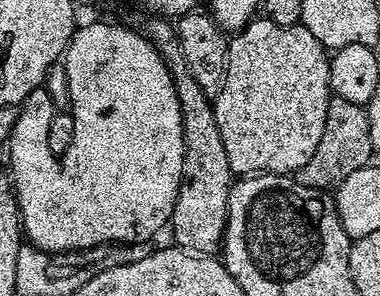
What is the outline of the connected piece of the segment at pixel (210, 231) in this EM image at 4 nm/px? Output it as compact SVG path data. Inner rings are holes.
M157 16L151 17L149 21L150 23L144 27L144 33L166 61L182 105L182 131L184 132L182 183L178 189L176 204L168 226L169 229L174 229L173 241L181 249L197 252L202 256L210 256L221 247L222 237L226 231L228 200L232 185L228 152L224 152L224 140L220 140L220 128L216 128L211 95L207 94L204 88L200 88L196 80L192 80L192 72L188 72L184 52L180 52L175 27L169 21Z

